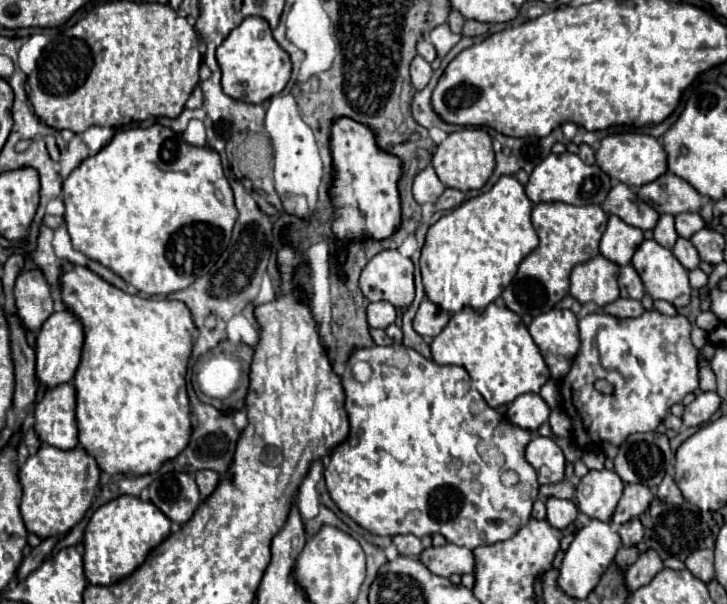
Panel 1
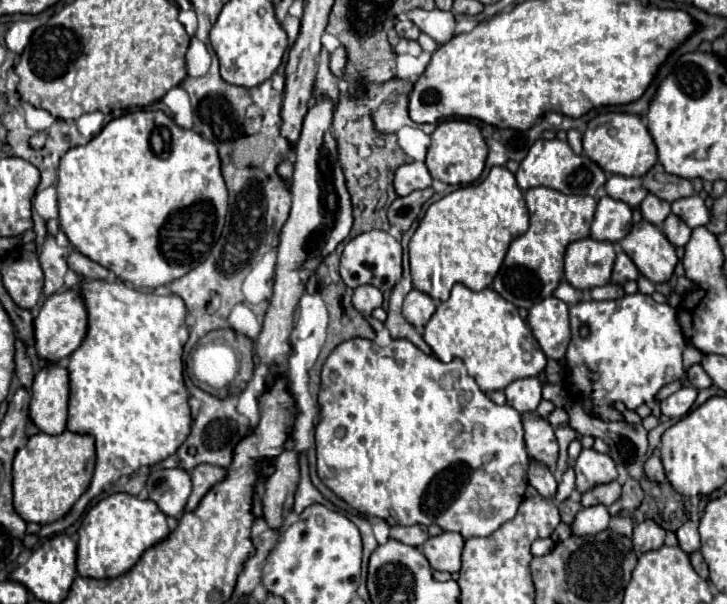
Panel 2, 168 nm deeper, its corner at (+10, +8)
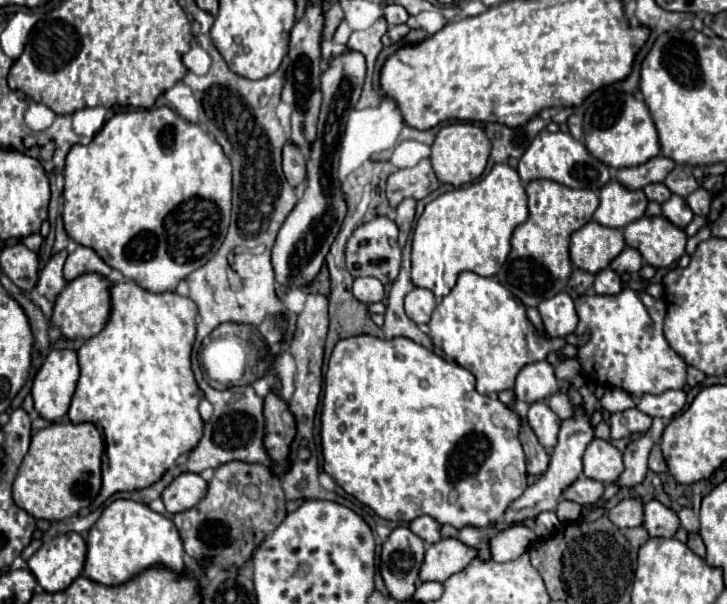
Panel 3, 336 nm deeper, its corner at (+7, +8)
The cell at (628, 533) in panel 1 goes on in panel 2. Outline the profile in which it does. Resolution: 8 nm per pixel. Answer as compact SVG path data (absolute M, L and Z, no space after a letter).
M628 476L622 484L622 492L618 496L618 500L608 506L610 514L612 516L618 516L618 514L630 514L634 508L638 508L638 504L642 502L644 498L644 492L640 488L640 482L638 480L632 480L632 476Z

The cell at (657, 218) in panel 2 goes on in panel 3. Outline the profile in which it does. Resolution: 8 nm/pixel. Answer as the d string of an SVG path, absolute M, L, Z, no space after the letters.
M649 184L649 186L643 188L643 192L645 192L645 196L649 200L653 200L657 204L663 204L663 202L667 202L671 198L671 192L667 190L665 184Z

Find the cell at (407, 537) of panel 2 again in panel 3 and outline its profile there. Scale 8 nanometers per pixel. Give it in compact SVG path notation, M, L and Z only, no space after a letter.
M419 516L419 518L411 520L409 530L413 534L417 534L425 544L433 544L433 542L437 542L441 538L439 536L439 524L431 516Z

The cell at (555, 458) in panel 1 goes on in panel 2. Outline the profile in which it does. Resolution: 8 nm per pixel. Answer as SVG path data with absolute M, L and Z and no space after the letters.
M524 412L522 414L522 424L524 424L524 438L526 438L526 448L530 458L552 466L558 460L558 442L554 436L554 428L550 422L536 412Z

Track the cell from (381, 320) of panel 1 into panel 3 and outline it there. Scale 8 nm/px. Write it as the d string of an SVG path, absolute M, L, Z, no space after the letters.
M365 276L365 278L355 278L355 282L353 282L353 294L355 294L355 298L359 302L373 304L373 302L381 302L383 300L385 288L373 276Z

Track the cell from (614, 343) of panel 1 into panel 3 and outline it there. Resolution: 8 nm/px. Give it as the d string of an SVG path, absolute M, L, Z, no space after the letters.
M623 290L619 296L583 294L575 298L579 324L575 334L591 334L589 342L577 348L577 360L583 370L589 370L593 380L601 380L607 386L621 388L633 398L643 394L663 394L665 390L683 388L687 384L687 364L669 346L663 320L667 306L663 300L655 300L647 292Z

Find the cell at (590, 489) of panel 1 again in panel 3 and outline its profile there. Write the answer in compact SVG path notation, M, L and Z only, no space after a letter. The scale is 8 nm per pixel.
M595 438L583 454L583 468L587 478L599 480L603 484L613 484L623 472L621 452L611 442Z

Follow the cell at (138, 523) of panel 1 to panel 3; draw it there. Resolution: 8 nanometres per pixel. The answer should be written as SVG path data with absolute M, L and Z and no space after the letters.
M115 500L99 516L87 534L87 560L83 576L105 586L119 586L151 566L185 570L185 550L175 524L135 500Z

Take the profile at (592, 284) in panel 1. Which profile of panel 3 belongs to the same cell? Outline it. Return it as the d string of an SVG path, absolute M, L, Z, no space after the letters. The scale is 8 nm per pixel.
M597 222L585 224L581 230L571 234L571 262L579 270L597 274L607 268L615 256L625 248L623 232L617 228L607 228Z

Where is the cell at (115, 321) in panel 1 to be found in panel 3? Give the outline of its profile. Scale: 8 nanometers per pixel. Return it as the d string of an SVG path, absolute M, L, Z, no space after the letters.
M135 282L109 288L111 314L105 328L77 352L81 378L71 400L73 424L93 422L105 436L107 470L93 504L101 506L115 492L151 486L177 458L201 440L203 420L197 412L203 392L191 370L197 306L175 292L153 294Z

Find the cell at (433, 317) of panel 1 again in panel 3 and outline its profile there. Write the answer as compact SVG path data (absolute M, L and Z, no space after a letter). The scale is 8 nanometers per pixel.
M413 288L405 296L405 312L415 324L427 324L435 306L437 306L437 302L435 302L435 296L431 290Z

